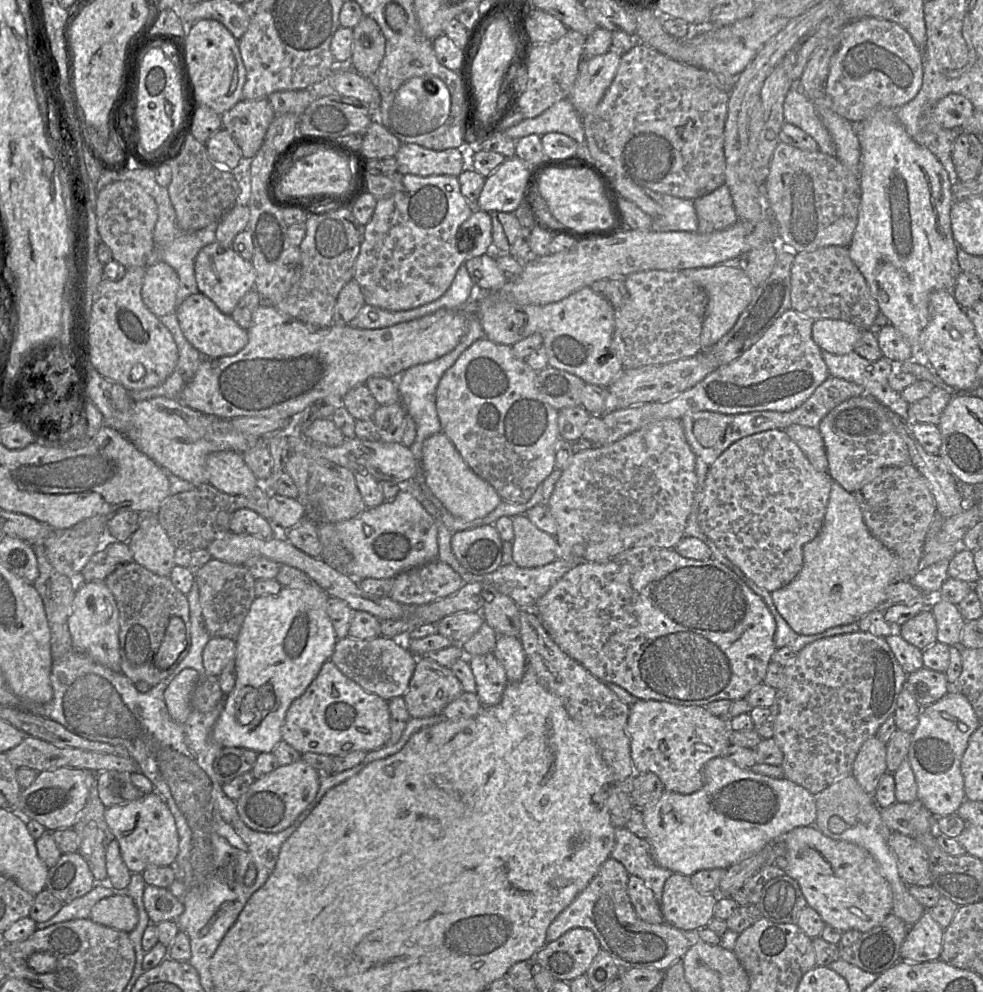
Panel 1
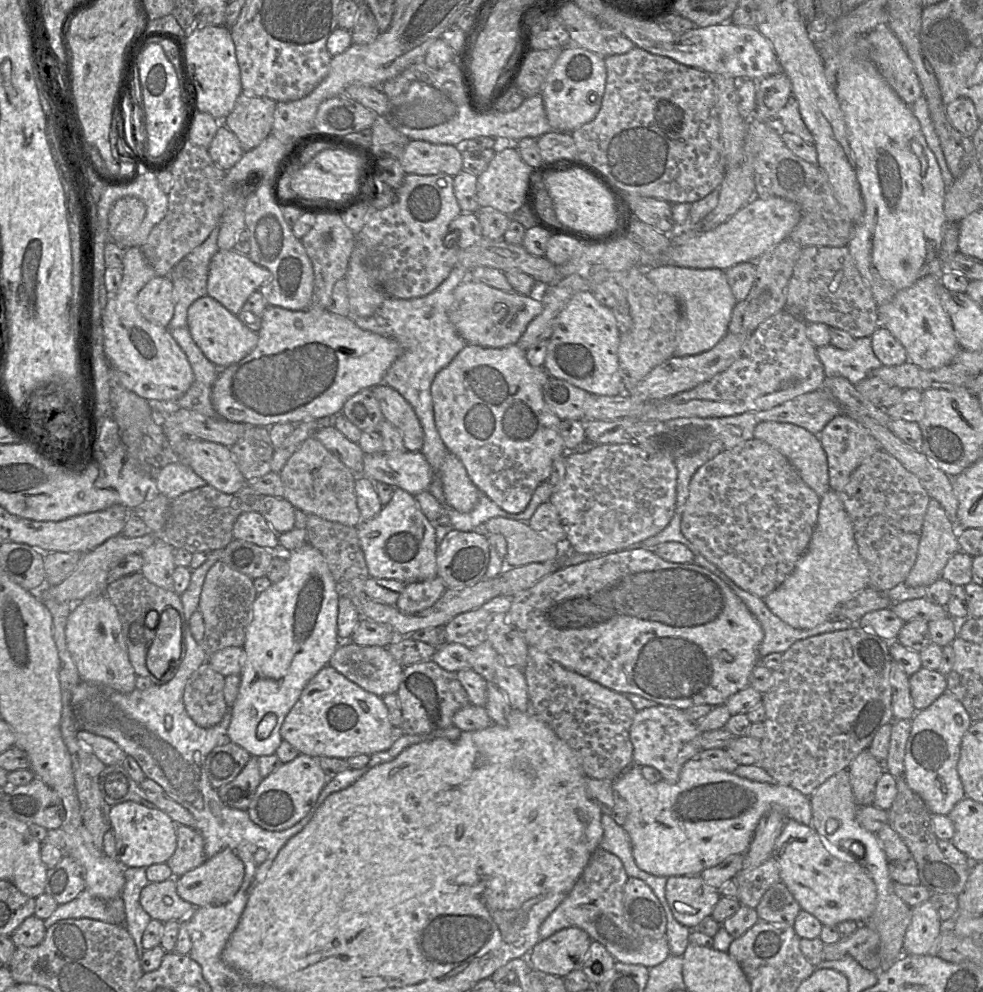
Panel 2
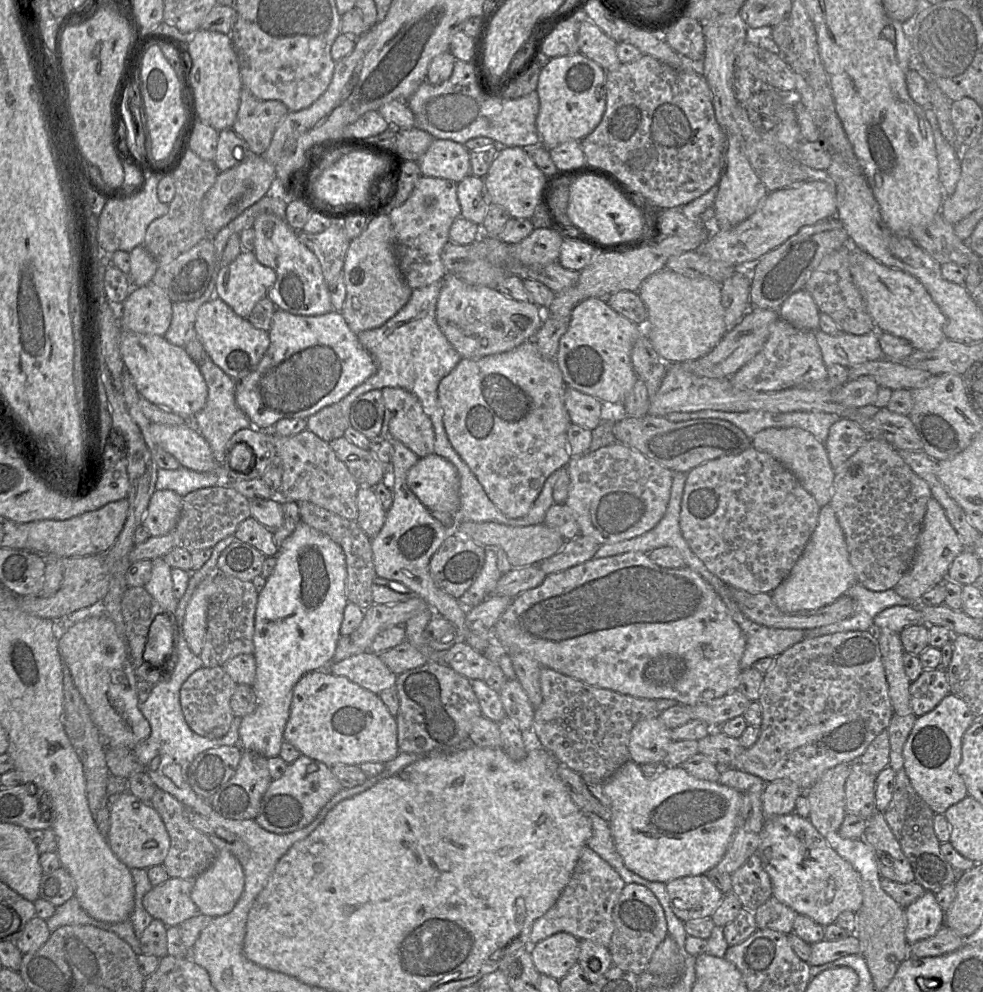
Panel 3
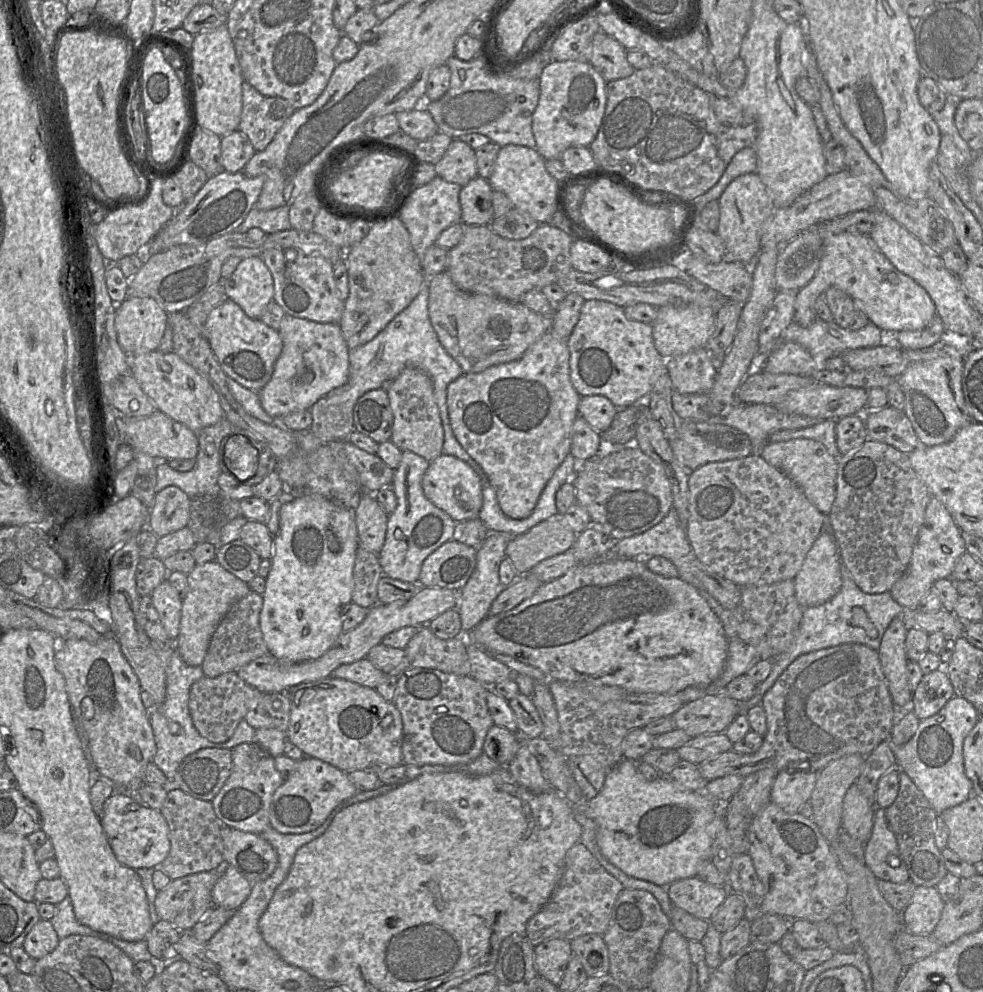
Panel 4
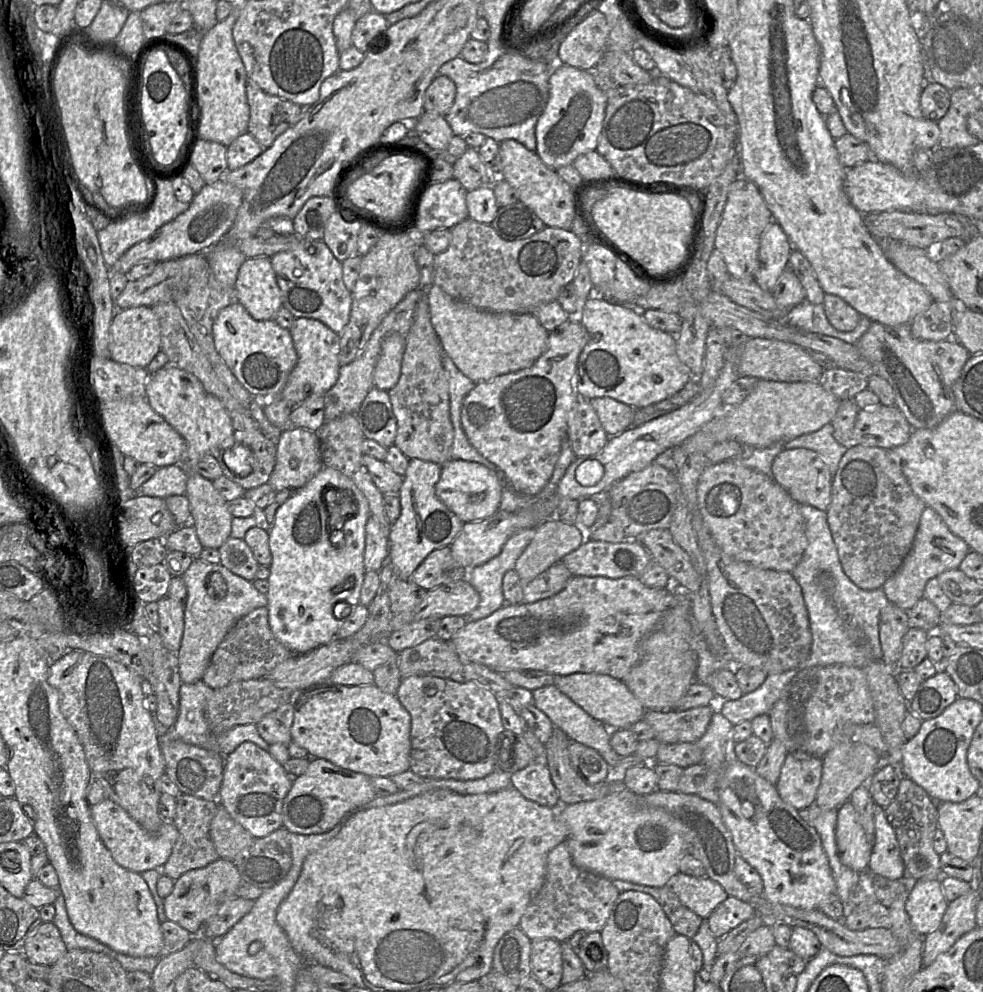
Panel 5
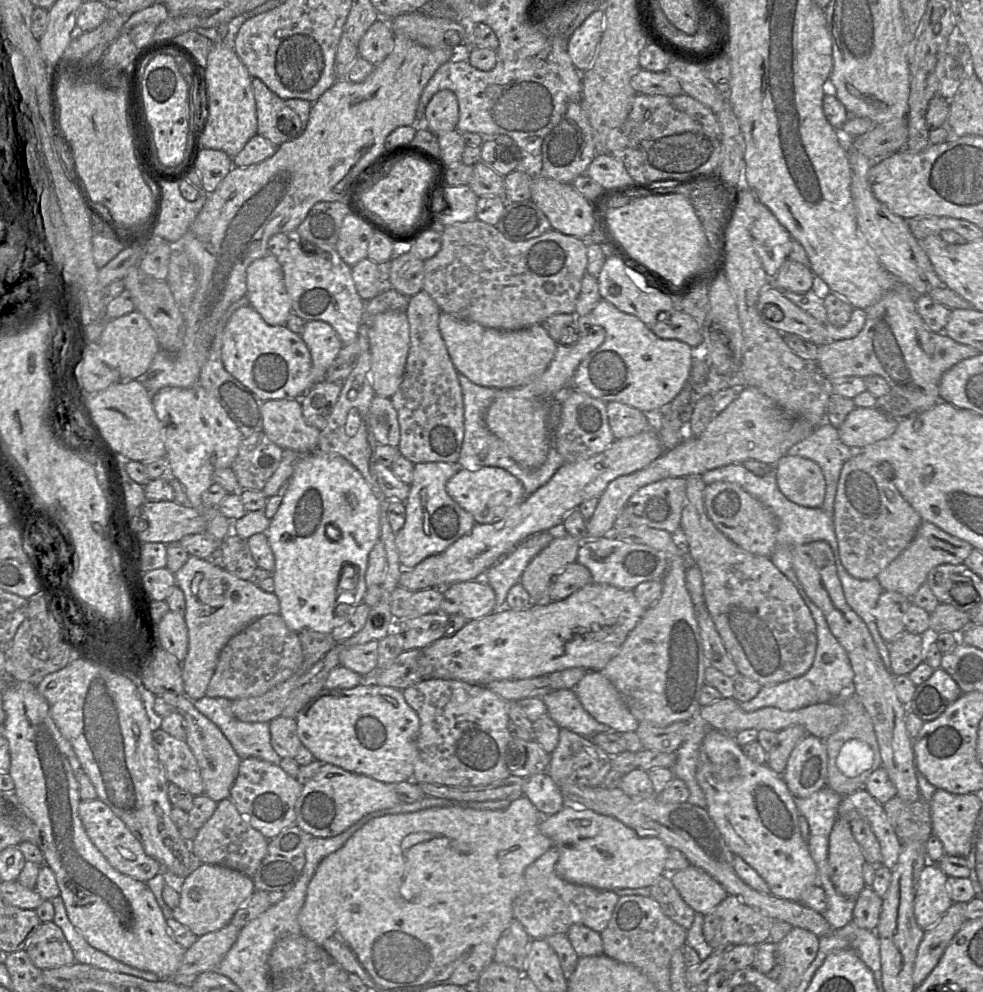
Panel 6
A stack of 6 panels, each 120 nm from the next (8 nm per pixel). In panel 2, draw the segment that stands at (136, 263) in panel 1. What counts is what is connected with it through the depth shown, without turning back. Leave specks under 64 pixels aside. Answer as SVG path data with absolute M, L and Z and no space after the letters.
M124 197L115 202L108 215L111 241L127 249L132 247L132 234L139 228L146 214L144 203L138 198Z

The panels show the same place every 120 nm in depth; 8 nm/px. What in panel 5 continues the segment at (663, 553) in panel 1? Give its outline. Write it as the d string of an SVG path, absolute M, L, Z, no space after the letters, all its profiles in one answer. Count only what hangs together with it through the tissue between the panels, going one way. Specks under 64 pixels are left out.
M576 575L556 595L533 603L505 604L488 617L468 621L448 641L463 662L482 664L497 673L511 670L537 670L561 676L596 673L621 680L638 663L639 644L673 604L674 591L682 590L648 587L634 576L611 579Z

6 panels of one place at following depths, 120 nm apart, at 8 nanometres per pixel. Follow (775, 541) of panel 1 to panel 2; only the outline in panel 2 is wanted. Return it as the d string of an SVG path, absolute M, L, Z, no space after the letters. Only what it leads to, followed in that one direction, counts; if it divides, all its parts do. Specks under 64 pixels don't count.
M753 438L735 448L721 451L694 473L682 513L681 532L708 561L716 565L737 586L763 599L786 579L807 549L817 523L819 505L820 497L802 480L800 474L788 459L767 443Z

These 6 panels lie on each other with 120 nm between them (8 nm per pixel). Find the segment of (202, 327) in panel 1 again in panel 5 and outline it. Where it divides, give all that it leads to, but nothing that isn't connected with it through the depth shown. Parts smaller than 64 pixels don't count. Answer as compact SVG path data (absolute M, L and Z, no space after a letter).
M238 302L220 310L213 323L212 333L216 351L249 393L256 399L279 396L297 363L297 353L289 330L273 319L253 319Z

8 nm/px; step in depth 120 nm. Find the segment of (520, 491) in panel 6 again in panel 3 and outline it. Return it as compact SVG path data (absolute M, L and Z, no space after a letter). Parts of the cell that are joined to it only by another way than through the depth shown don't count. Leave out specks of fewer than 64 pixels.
M434 453L421 457L409 469L406 480L410 490L430 511L457 515L459 475L449 460Z

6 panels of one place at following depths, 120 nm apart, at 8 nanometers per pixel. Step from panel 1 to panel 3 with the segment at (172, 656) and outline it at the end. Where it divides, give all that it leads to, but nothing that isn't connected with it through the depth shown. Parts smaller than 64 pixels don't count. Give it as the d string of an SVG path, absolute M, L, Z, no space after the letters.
M157 615L149 629L144 650L144 660L154 667L161 667L173 647L173 629L166 615Z

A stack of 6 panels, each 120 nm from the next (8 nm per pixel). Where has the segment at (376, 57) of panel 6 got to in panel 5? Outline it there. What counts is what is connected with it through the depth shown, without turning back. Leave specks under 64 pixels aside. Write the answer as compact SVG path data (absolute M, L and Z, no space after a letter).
M372 10L355 22L351 36L352 45L363 53L382 52L390 43L386 31L389 26L384 15Z

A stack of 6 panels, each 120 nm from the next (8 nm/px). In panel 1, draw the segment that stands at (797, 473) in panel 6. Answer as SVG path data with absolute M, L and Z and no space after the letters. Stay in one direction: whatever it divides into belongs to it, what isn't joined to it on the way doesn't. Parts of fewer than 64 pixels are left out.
M792 424L783 429L815 469L828 472L828 461L822 436L817 428Z

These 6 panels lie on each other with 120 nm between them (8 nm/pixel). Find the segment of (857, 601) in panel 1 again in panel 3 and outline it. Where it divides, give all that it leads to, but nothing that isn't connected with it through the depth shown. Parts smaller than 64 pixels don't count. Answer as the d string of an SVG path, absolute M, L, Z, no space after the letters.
M830 504L821 507L818 523L802 555L789 575L771 593L776 606L785 613L809 612L835 602L857 583L850 563L842 528Z

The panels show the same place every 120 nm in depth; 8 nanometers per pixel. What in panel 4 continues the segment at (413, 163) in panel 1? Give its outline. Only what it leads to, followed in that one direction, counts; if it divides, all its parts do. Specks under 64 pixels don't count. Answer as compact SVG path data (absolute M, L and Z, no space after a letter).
M452 139L445 154L434 166L437 176L460 186L478 176L475 150L461 139Z

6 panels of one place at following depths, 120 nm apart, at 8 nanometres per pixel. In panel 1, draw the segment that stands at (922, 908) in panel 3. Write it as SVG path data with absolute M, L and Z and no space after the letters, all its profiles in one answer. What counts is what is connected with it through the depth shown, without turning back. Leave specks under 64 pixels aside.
M927 909L909 928L901 948L901 960L921 963L940 958L944 929L933 919Z

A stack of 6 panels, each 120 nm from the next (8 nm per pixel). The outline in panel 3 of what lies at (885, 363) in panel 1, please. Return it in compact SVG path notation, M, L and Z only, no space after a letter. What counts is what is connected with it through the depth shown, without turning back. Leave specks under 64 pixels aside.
M817 329L815 336L826 367L840 364L851 368L868 361L884 359L879 344L880 332L876 329L864 335L854 335L842 331L832 336Z

